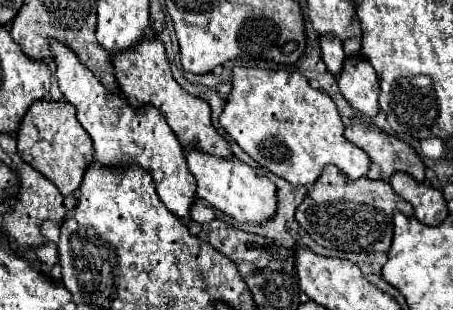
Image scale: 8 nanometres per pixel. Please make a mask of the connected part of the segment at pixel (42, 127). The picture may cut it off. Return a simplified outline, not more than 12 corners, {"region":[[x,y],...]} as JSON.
{"region":[[34,101],[16,141],[22,161],[64,195],[94,163],[66,101]]}

